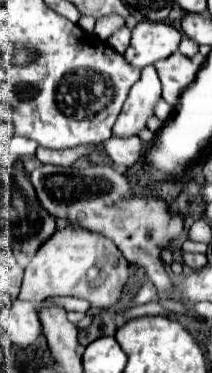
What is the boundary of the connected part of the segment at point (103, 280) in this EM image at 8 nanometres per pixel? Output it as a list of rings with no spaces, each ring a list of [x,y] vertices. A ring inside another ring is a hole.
[[[63,227],[47,243],[43,243],[43,247],[25,267],[19,299],[41,303],[47,297],[71,295],[89,301],[91,309],[111,307],[119,301],[127,275],[129,269],[123,265],[123,255],[111,239],[101,233]]]

